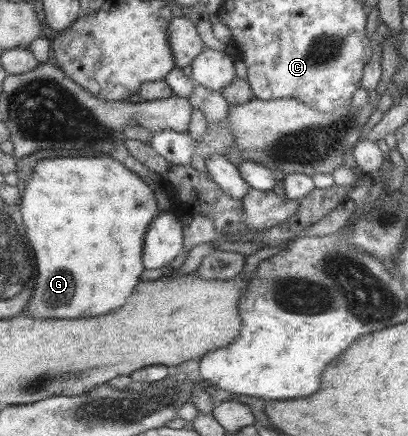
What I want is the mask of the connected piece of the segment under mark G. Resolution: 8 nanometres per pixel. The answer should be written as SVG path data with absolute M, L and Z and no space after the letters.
M63 157L63 159L43 159L39 161L30 173L29 180L21 184L20 198L17 205L20 208L22 225L25 225L25 235L29 239L29 245L33 249L35 267L37 267L37 281L33 287L33 293L24 305L22 313L31 319L81 319L81 317L93 317L93 315L112 312L121 307L131 293L131 289L140 283L140 274L145 270L155 270L175 259L181 253L183 241L183 225L171 211L160 211L156 206L153 191L129 169L112 157Z

